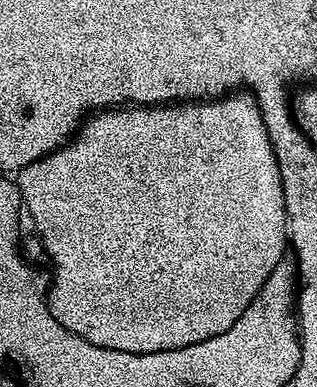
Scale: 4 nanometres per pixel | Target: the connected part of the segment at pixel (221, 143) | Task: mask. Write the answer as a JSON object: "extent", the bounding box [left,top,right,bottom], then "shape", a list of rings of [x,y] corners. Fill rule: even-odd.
{"extent":[18,92,290,354],"shape":[[[228,92],[215,100],[177,100],[171,104],[124,104],[119,108],[97,109],[91,116],[85,117],[76,133],[64,143],[61,149],[53,150],[51,154],[40,158],[37,162],[32,162],[29,166],[23,166],[18,171],[18,185],[23,209],[26,214],[28,210],[29,216],[32,217],[32,222],[36,225],[37,232],[40,233],[40,242],[44,245],[49,260],[52,261],[52,291],[49,289],[46,297],[53,314],[70,332],[74,332],[78,336],[82,336],[82,340],[102,348],[145,354],[146,352],[182,348],[186,344],[196,344],[198,340],[208,340],[210,336],[218,336],[218,332],[226,332],[226,328],[230,328],[230,324],[234,324],[234,320],[238,320],[238,316],[242,316],[242,312],[252,303],[254,296],[262,288],[262,284],[266,284],[270,272],[274,272],[277,264],[285,261],[286,258],[284,246],[286,250],[286,235],[290,216],[284,210],[285,198],[283,180],[280,176],[280,162],[277,151],[274,149],[274,143],[268,139],[266,124],[260,106],[256,103],[256,96],[251,92]]]}

